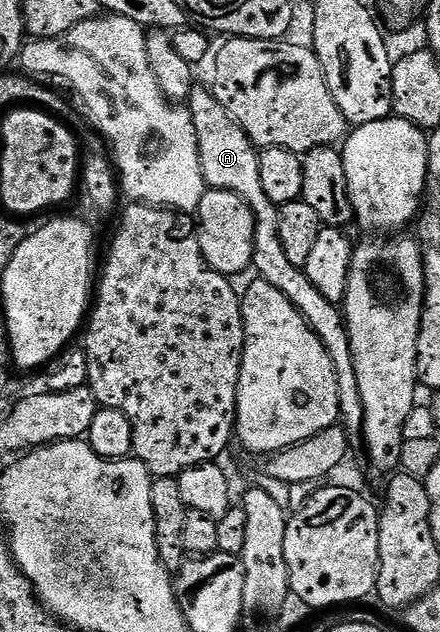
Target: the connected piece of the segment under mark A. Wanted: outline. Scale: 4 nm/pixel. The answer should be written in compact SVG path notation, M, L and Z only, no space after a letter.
M195 86L188 100L188 110L192 117L192 125L196 125L196 145L200 149L200 169L204 173L207 188L216 191L236 193L254 214L254 262L253 270L257 278L268 281L268 285L276 285L292 305L308 321L308 325L320 337L324 349L328 349L328 357L332 357L332 369L336 369L336 385L338 386L338 414L340 426L350 437L361 436L364 425L364 401L360 401L360 385L356 381L356 365L352 357L352 345L348 337L348 329L343 312L333 303L329 303L312 281L308 281L303 268L292 265L284 254L284 245L280 245L279 204L268 201L268 193L264 193L264 185L260 185L259 148L244 133L244 129L220 105L209 86Z

